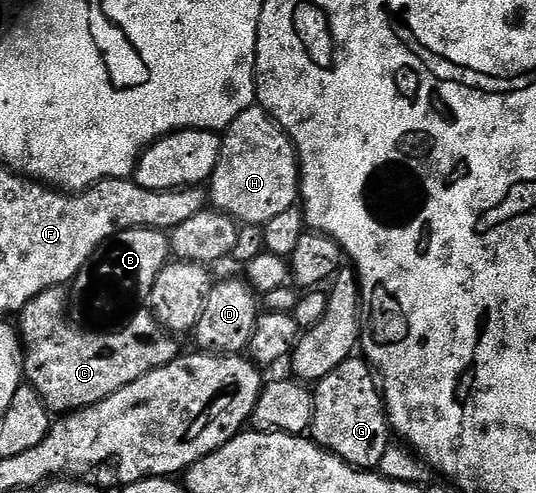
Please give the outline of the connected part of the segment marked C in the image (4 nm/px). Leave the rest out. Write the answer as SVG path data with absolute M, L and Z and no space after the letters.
M51 286L27 302L18 315L27 385L44 397L53 415L63 416L98 404L106 396L114 396L118 388L126 388L126 384L146 376L146 372L170 364L182 353L182 347L176 343L179 341L151 312L131 315L132 323L117 334L95 334L68 319L68 306L69 291L64 286Z

